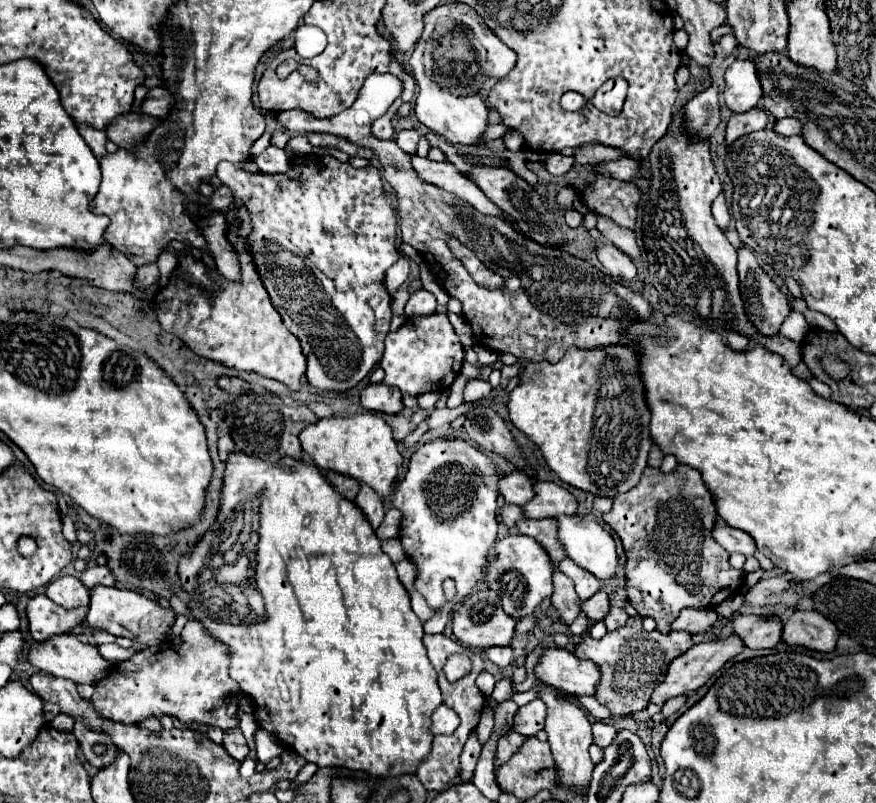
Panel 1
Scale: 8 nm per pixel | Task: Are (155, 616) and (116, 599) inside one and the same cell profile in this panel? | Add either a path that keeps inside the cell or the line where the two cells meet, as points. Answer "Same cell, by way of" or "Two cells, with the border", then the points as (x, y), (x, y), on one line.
Same cell, by way of (156, 611)

